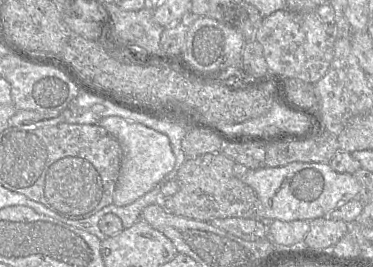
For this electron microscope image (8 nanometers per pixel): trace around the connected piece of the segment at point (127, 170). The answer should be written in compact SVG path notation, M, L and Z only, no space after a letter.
M118 116L103 118L98 125L110 133L119 142L122 149L122 162L113 195L114 205L124 207L132 204L155 188L173 169L175 156L166 135Z

